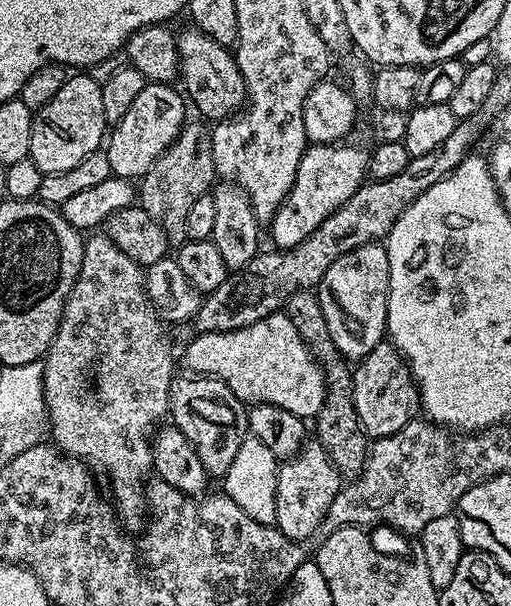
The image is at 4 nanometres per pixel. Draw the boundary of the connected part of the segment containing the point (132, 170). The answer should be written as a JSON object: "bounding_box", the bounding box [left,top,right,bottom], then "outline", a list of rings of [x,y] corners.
{"bounding_box":[104,83,186,180],"outline":[[[146,83],[135,102],[131,102],[131,110],[127,110],[127,114],[123,114],[120,122],[112,125],[108,133],[104,151],[111,162],[113,175],[125,180],[147,175],[154,162],[176,142],[177,135],[185,127],[185,108],[186,97],[173,84]]]}

